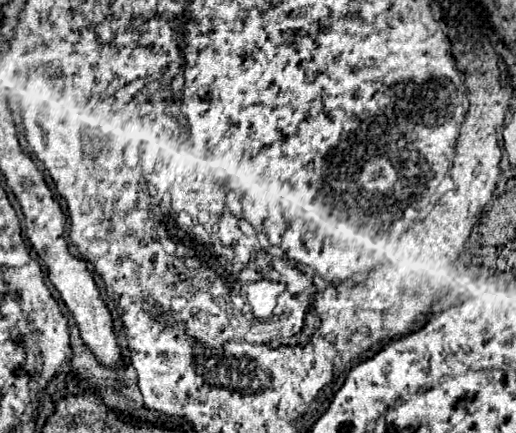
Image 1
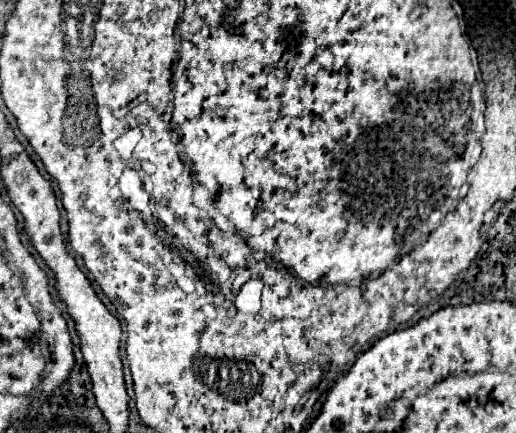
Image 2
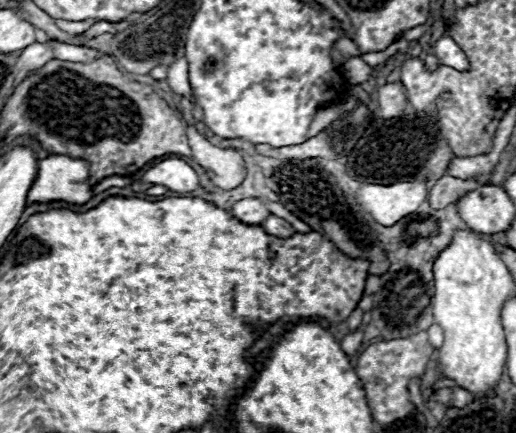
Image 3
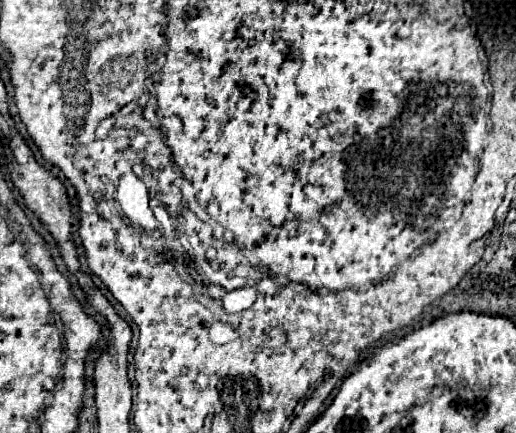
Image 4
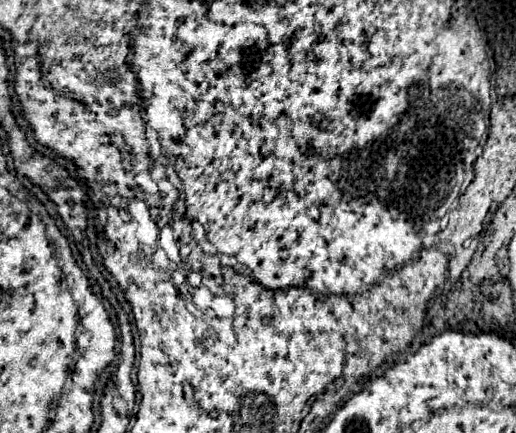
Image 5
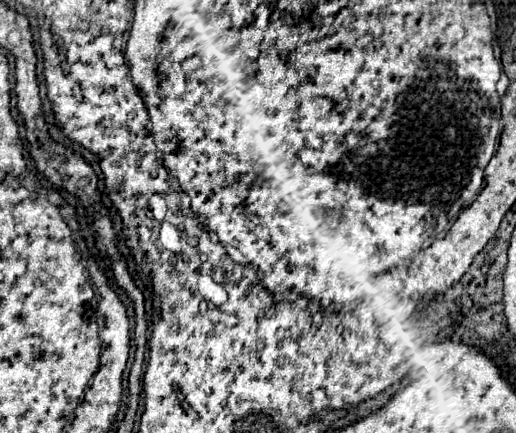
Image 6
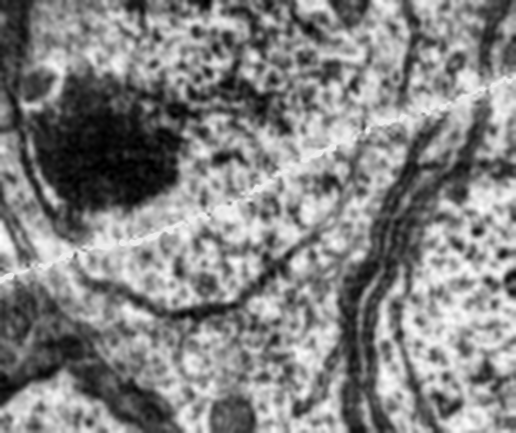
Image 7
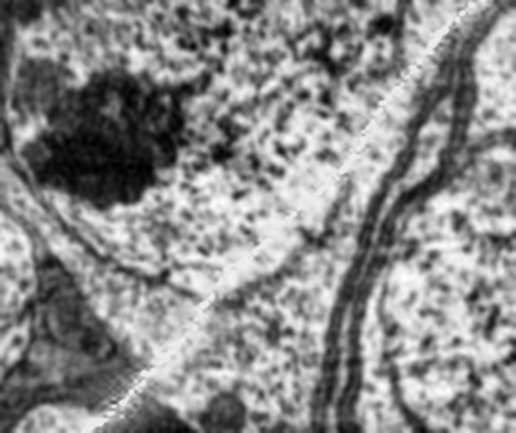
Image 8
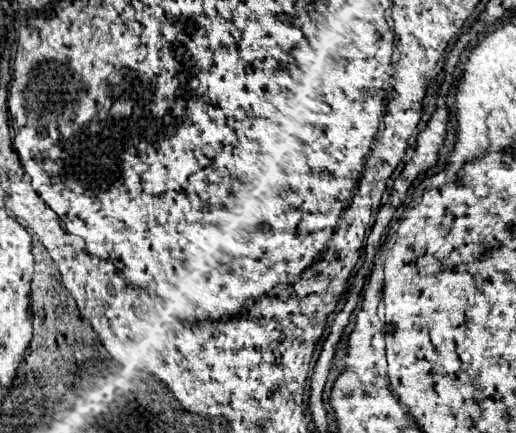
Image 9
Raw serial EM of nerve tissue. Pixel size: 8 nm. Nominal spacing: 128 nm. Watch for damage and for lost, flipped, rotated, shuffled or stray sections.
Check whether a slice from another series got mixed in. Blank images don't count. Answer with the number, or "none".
3

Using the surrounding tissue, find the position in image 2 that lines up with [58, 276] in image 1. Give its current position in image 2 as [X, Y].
[48, 272]

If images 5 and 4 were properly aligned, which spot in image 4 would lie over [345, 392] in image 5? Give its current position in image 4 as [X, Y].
[336, 393]

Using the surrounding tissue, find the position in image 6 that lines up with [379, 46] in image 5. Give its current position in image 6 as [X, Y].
[370, 29]

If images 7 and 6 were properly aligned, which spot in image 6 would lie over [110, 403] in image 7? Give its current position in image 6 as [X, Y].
[396, 420]

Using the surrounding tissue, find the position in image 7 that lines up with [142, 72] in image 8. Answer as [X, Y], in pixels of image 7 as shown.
[147, 70]

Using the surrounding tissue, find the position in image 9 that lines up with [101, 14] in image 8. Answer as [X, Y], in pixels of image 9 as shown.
[106, 12]

